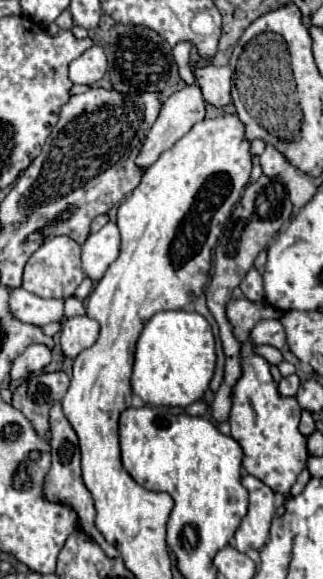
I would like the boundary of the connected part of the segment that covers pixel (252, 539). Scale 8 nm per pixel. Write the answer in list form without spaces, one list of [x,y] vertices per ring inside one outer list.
[[[245,475],[241,483],[249,491],[249,511],[235,531],[235,547],[241,553],[247,549],[259,551],[267,541],[267,525],[271,527],[275,515],[275,493],[253,475]]]

